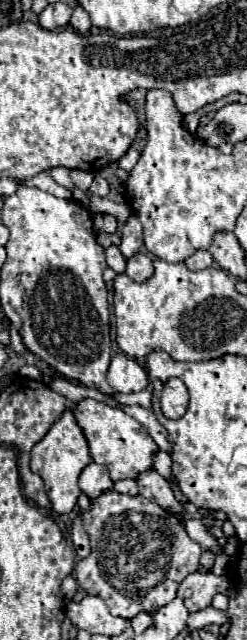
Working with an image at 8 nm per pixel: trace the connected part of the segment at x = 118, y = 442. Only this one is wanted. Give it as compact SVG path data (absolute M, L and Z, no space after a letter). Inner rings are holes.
M83 399L75 405L73 409L75 413L75 421L81 427L91 451L93 451L93 461L95 463L105 463L111 471L111 479L119 481L119 479L133 479L137 477L141 471L147 471L149 467L153 467L153 453L157 451L155 441L151 439L151 435L133 419L129 417L123 409L119 407L111 407L103 401L95 401L95 399ZM107 449L107 455L103 455L101 451Z

